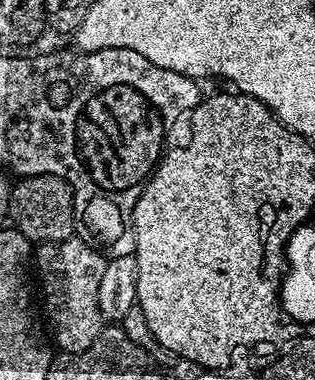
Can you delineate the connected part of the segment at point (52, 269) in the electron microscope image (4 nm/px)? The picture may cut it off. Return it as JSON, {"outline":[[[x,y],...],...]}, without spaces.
{"outline":[[[74,235],[67,241],[41,243],[35,249],[35,277],[41,280],[45,317],[53,332],[53,341],[61,353],[78,353],[91,347],[103,332],[99,311],[99,283],[103,279],[106,258],[100,249]]]}

